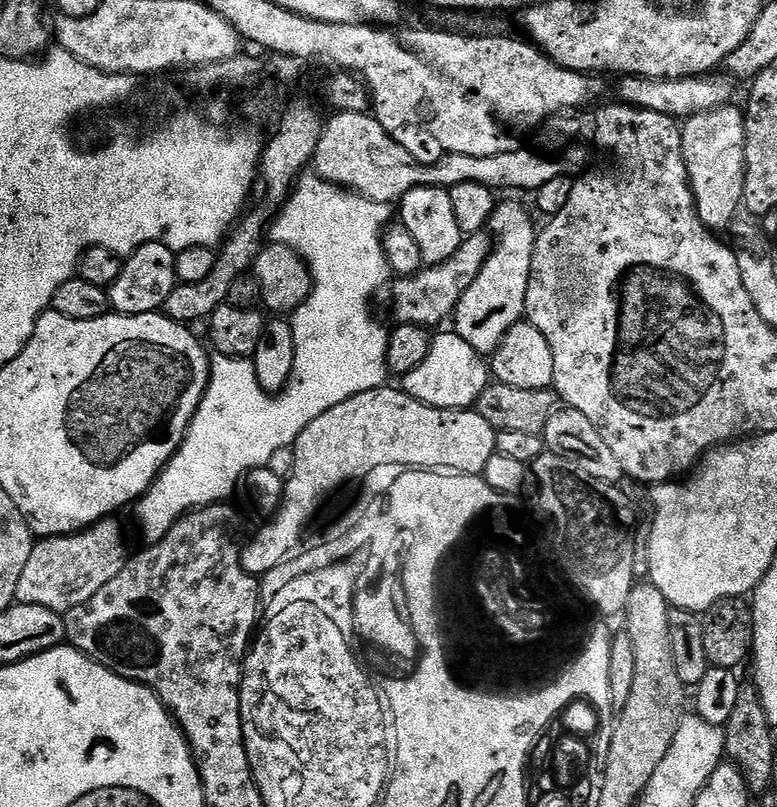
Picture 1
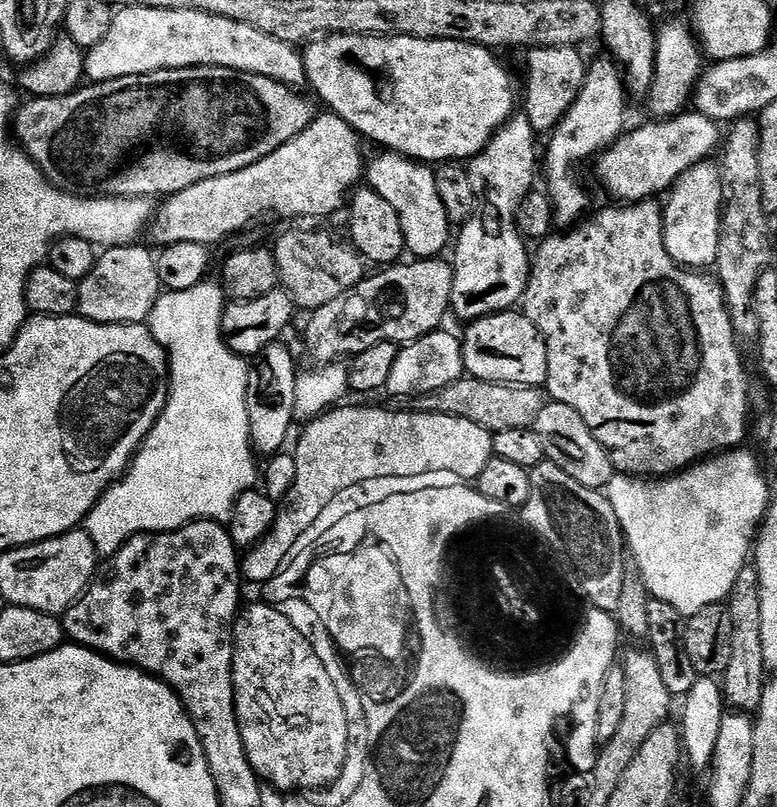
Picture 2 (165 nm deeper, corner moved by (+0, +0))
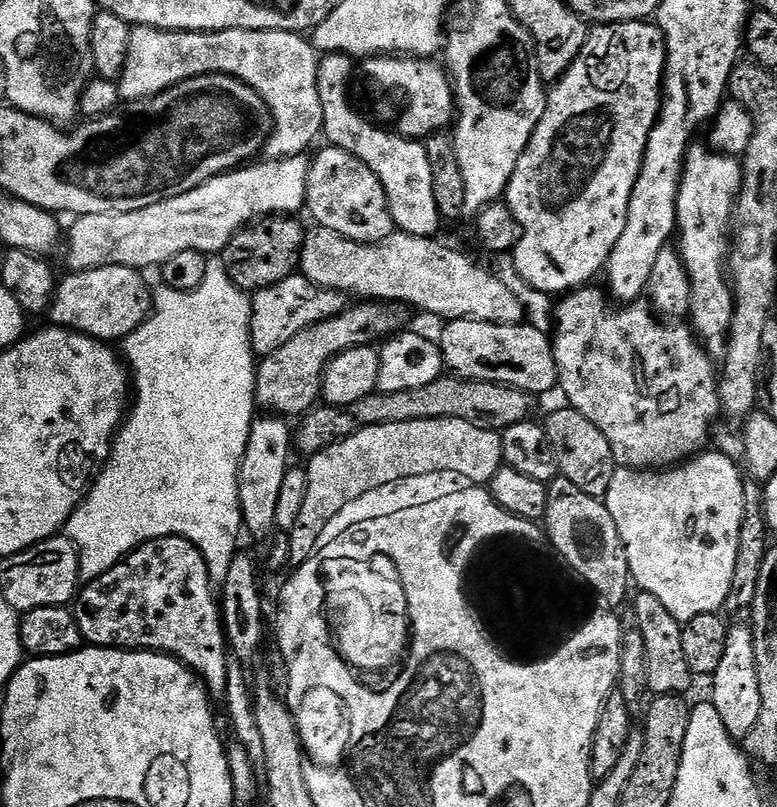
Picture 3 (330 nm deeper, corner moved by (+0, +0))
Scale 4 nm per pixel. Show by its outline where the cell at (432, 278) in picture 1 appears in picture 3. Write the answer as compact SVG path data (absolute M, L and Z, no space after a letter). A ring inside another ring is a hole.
M356 302L344 311L311 324L306 330L294 334L290 342L278 346L259 361L256 374L256 403L262 409L281 418L303 417L317 403L321 395L320 382L324 369L333 356L351 348L371 345L391 337L401 327L397 309L388 302Z

